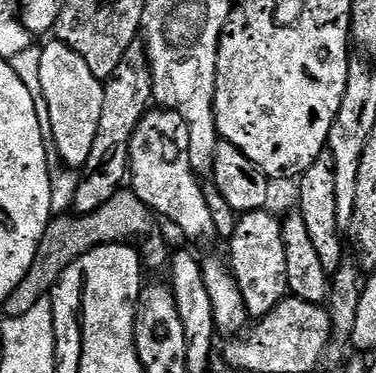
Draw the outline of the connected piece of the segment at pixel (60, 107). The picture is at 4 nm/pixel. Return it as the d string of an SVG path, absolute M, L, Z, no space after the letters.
M53 40L41 52L40 67L36 74L40 77L39 97L43 105L44 102L48 105L46 126L50 131L50 142L55 153L56 150L60 153L60 158L66 165L84 168L98 134L99 120L102 119L105 83L96 78L94 72L90 72L90 64L82 60L78 52L59 40Z

